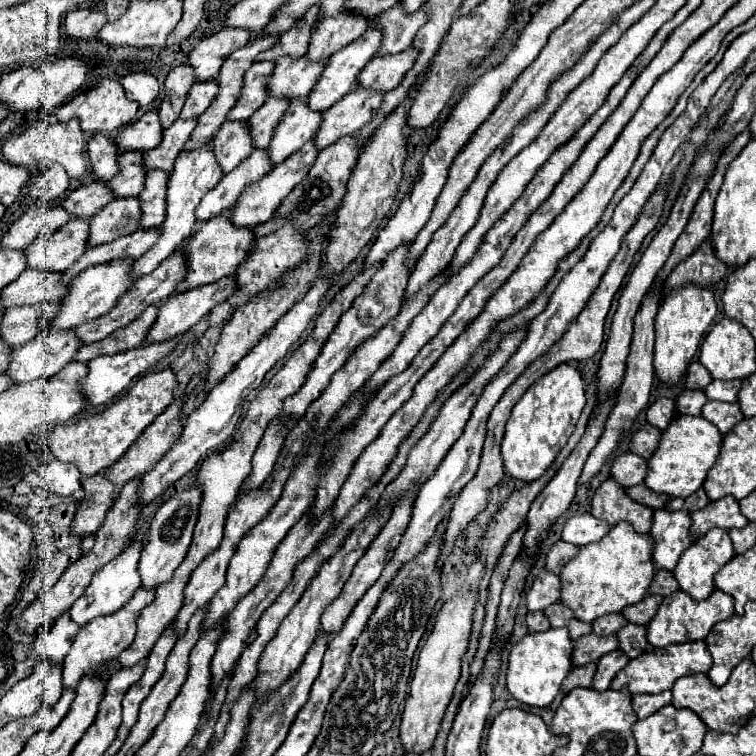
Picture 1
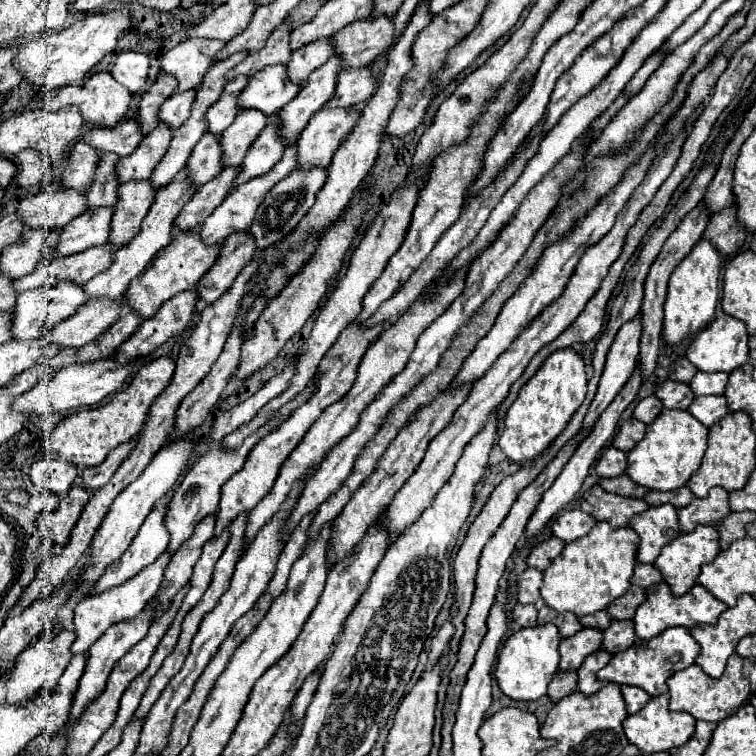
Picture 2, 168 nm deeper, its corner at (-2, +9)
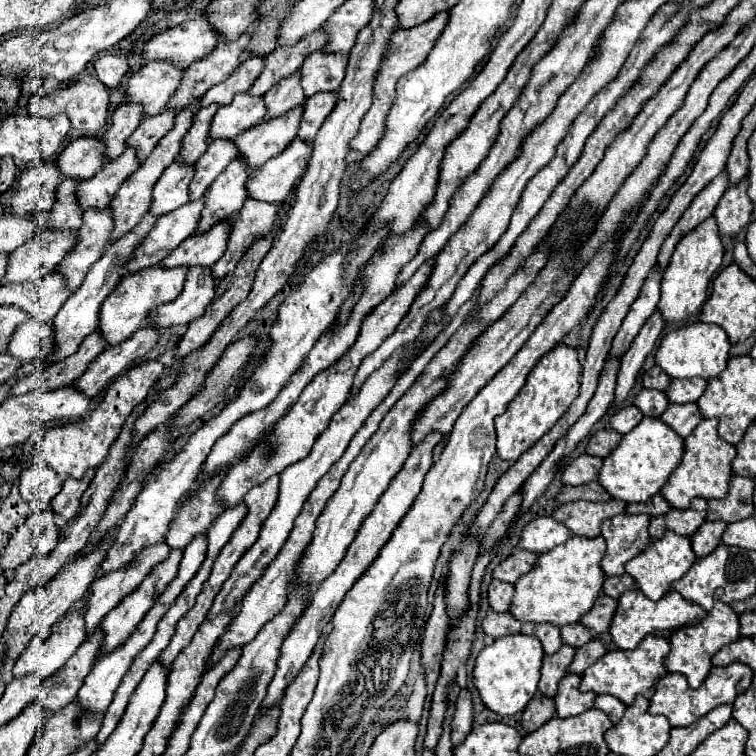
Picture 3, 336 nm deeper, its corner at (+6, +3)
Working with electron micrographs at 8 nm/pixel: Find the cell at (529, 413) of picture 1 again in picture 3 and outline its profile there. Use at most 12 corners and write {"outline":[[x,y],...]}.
{"outline":[[557,344],[495,418],[497,454],[517,460],[575,396],[577,352]]}

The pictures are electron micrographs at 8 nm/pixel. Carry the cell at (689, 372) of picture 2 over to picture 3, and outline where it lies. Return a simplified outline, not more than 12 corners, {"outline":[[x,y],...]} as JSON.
{"outline":[[653,366],[643,374],[643,386],[667,390],[671,378]]}

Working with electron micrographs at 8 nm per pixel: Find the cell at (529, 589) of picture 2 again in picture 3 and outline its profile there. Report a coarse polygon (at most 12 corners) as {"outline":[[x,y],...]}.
{"outline":[[489,582],[487,600],[493,612],[507,612],[513,584]]}

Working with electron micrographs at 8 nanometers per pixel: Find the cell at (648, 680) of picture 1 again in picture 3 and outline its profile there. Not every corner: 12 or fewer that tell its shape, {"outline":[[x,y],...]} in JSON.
{"outline":[[647,636],[591,664],[581,692],[651,698],[669,642]]}

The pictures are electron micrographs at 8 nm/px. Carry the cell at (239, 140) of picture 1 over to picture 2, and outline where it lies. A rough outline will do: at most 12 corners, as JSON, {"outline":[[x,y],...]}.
{"outline":[[205,134],[187,162],[197,186],[223,170],[221,136]]}

